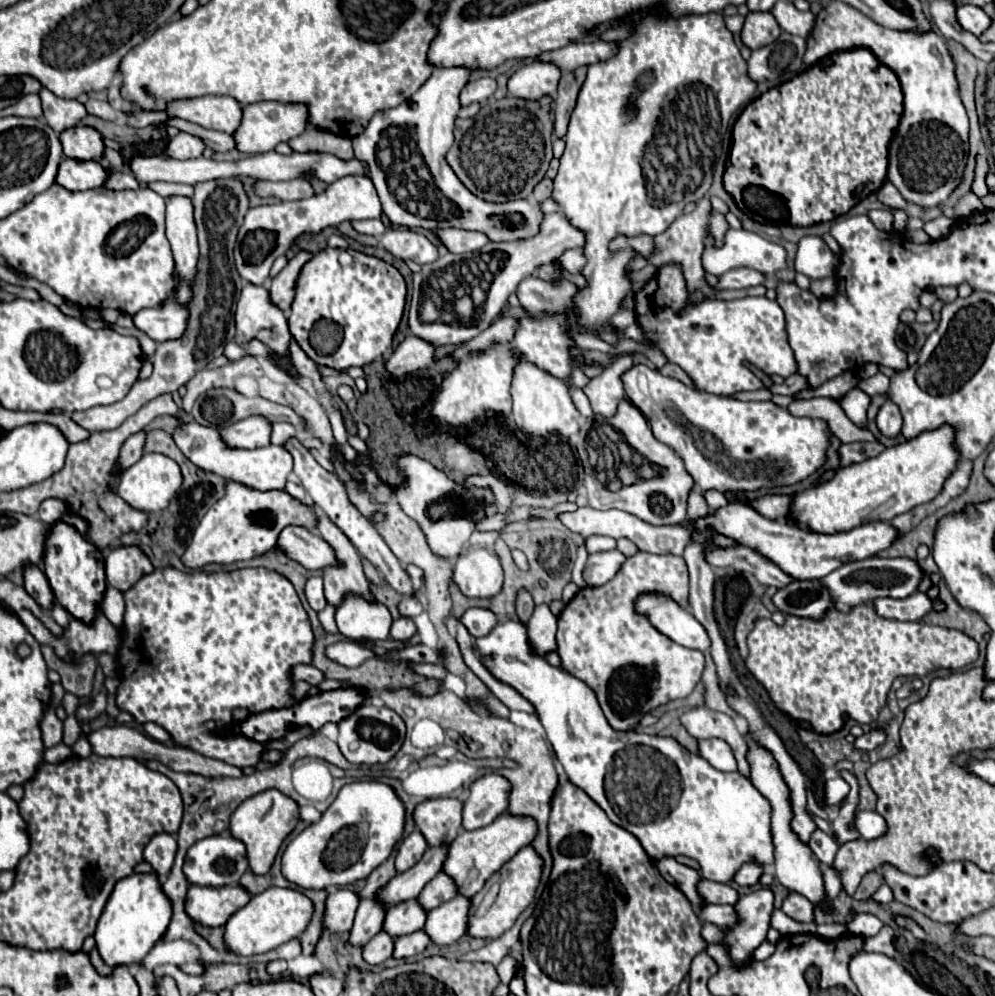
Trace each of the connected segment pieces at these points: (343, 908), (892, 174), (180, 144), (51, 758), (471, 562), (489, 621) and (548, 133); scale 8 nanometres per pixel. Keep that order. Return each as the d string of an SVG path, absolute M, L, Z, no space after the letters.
M330 889L324 903L324 931L346 933L354 921L358 907L358 895L348 889Z
M830 1L830 5L816 15L802 61L814 65L830 53L852 47L870 49L880 63L898 75L904 91L904 117L890 145L888 179L898 187L906 201L920 207L936 207L948 199L954 187L958 187L966 165L964 151L968 151L968 115L958 97L952 55L936 31L924 35L890 31L862 15L858 9L842 1Z
M180 131L166 147L166 155L174 157L174 159L194 159L194 157L202 157L206 149L206 143L190 133Z
M61 742L50 749L45 748L43 759L48 763L59 763L68 759L68 757L72 757L72 755L72 749Z
M486 549L460 555L454 567L454 583L472 599L492 599L502 591L504 575L500 559L492 557Z
M468 609L460 621L464 623L464 627L468 629L468 633L472 637L484 637L486 633L490 633L490 629L496 625L496 615L488 609Z
M544 95L538 101L526 101L518 97L504 97L504 99L490 99L484 103L472 119L456 119L454 129L454 145L448 151L446 159L448 165L454 169L458 179L470 189L476 197L490 201L490 203L506 203L512 199L528 199L534 187L546 177L550 159L552 159L552 95Z

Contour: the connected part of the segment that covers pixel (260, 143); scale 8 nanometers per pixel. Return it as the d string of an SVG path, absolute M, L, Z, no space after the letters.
M260 101L254 105L244 107L242 125L238 127L238 133L234 133L238 151L246 155L254 153L266 153L272 151L280 141L290 141L292 137L304 133L308 123L308 107L304 103L278 103L278 101Z

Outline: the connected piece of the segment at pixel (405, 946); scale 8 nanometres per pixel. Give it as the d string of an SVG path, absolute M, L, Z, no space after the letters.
M418 931L418 933L410 933L406 937L398 937L398 941L394 941L394 959L408 959L414 957L418 953L422 953L430 943L430 937L426 937L426 933Z

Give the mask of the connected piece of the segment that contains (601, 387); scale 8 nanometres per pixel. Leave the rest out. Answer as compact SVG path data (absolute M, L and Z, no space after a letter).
M622 357L610 367L606 367L598 377L594 377L586 387L584 393L592 403L594 415L612 417L616 413L618 403L624 399L624 385L622 375L632 365L632 357Z

